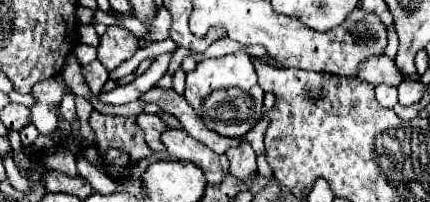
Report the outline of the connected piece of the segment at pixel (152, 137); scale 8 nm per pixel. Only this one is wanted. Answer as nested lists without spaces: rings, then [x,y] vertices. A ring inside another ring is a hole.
[[[142,112],[142,114],[138,114],[136,120],[138,120],[138,126],[144,128],[144,132],[146,132],[148,146],[154,152],[164,152],[164,144],[160,142],[160,134],[164,130],[168,130],[170,126],[160,118],[160,114],[146,114],[146,112]]]

